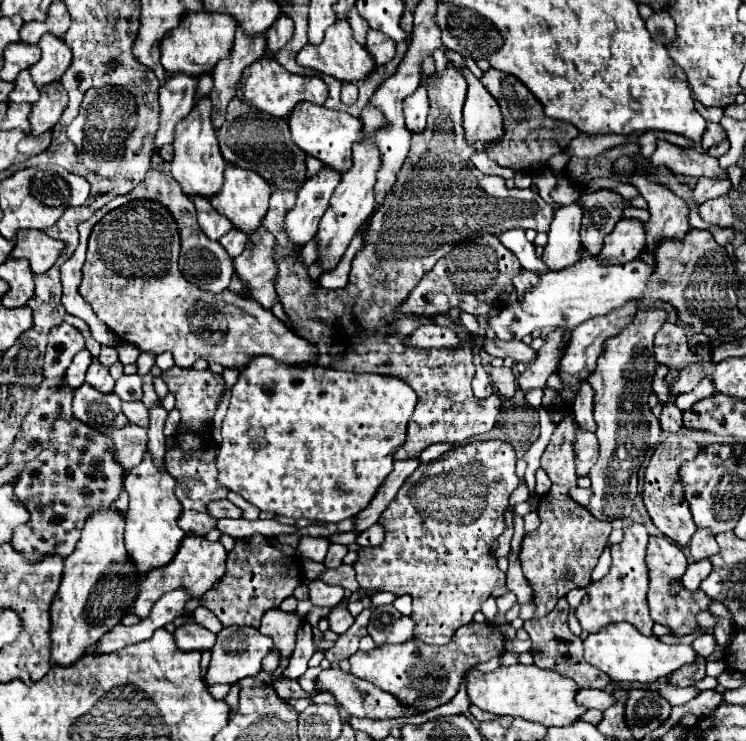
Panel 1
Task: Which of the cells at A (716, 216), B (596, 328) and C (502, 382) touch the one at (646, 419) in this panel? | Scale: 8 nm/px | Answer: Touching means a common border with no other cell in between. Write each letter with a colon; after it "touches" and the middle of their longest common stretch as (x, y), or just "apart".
A: apart
B: touches (610, 337)
C: apart

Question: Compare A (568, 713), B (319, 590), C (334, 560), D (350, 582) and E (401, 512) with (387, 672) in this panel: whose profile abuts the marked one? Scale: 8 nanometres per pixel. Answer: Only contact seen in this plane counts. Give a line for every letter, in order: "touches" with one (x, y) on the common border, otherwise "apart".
A: touches (464, 674)
B: apart
C: apart
D: apart
E: touches (450, 639)

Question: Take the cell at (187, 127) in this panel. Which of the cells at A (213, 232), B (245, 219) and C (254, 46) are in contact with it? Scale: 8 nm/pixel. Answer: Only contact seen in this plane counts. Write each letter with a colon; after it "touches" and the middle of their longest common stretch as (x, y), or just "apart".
A: touches (200, 197)
B: touches (222, 183)
C: touches (211, 112)

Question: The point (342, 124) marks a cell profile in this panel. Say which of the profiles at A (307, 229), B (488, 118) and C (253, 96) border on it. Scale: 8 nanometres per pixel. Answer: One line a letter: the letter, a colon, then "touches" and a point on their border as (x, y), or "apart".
A: touches (332, 167)
B: apart
C: touches (302, 102)

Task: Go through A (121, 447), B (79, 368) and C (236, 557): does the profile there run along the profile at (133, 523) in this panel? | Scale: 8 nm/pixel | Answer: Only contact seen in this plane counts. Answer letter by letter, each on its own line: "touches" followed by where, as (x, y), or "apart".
A: touches (139, 462)
B: apart
C: apart

